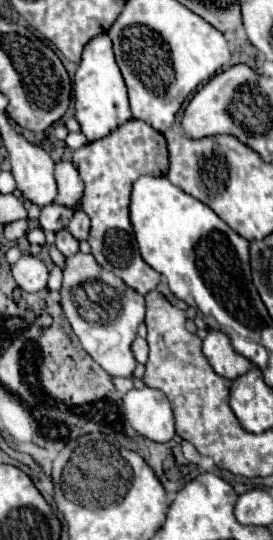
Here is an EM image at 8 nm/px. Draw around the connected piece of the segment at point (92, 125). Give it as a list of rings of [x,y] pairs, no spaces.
[[[107,34],[95,36],[83,48],[83,58],[73,76],[73,96],[75,96],[75,120],[81,124],[81,132],[87,136],[89,142],[107,136],[119,124],[133,118],[127,88],[113,58],[111,40]]]

